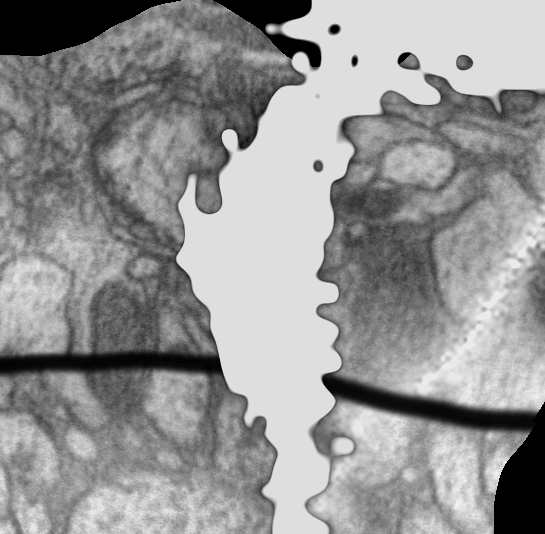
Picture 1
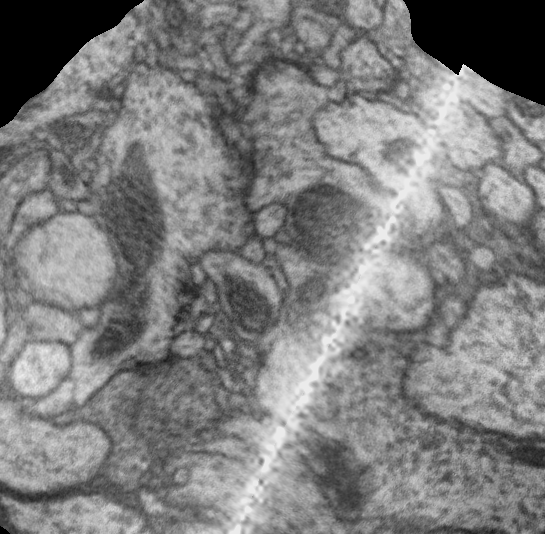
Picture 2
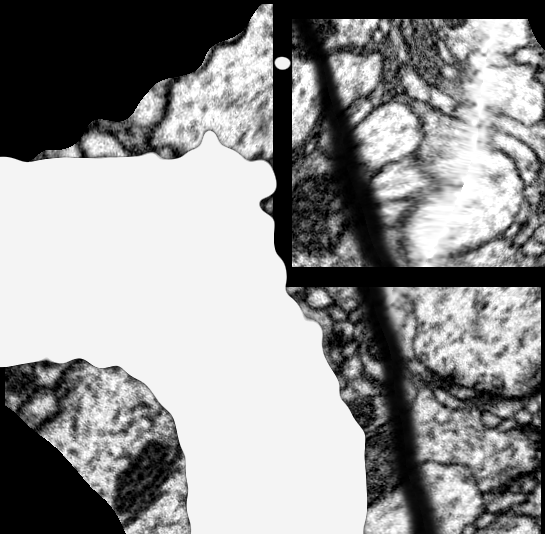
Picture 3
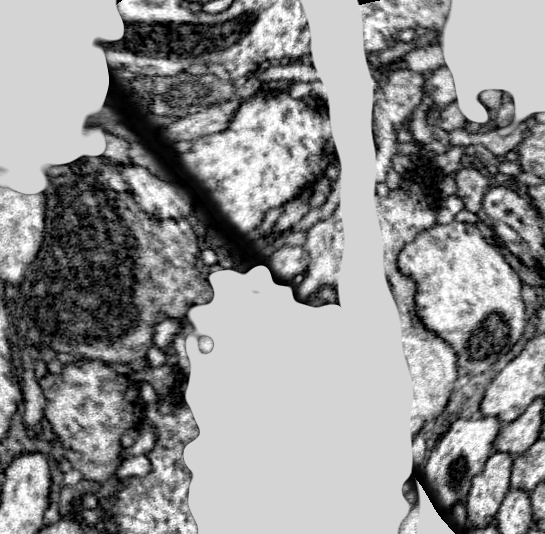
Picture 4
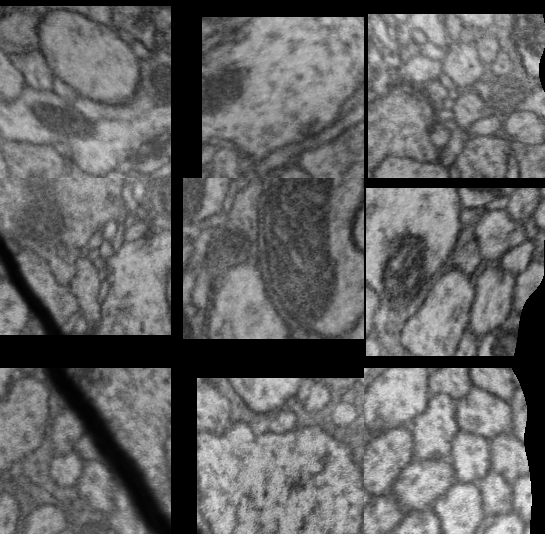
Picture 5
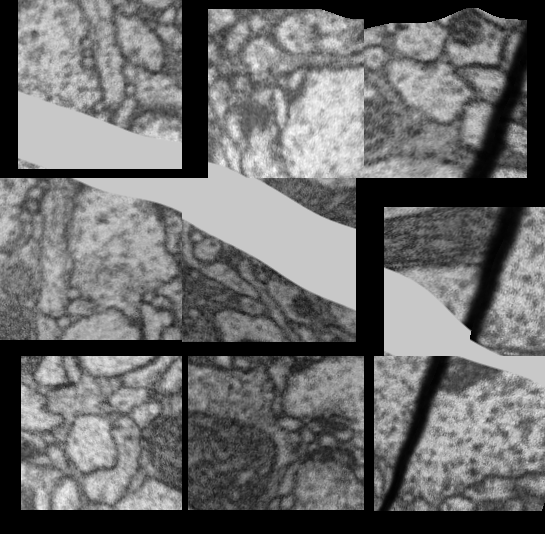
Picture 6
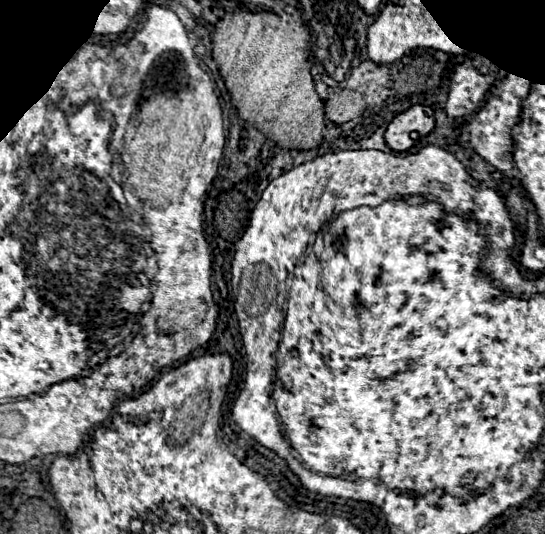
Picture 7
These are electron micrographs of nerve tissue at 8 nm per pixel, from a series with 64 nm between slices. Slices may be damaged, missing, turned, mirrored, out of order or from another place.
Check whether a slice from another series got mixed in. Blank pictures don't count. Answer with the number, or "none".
7

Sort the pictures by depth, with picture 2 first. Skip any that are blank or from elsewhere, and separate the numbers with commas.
2, 5, 3, 1, 4, 6

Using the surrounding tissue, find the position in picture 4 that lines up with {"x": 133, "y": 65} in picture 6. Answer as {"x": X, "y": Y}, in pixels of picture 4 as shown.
{"x": 411, "y": 87}

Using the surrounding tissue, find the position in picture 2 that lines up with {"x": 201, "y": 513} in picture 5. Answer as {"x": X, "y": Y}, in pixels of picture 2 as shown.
{"x": 473, "y": 434}

